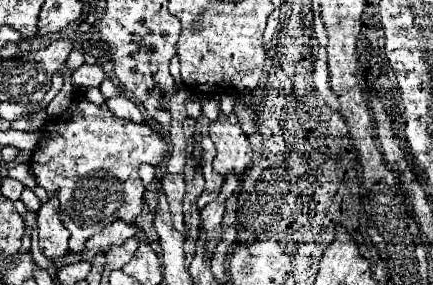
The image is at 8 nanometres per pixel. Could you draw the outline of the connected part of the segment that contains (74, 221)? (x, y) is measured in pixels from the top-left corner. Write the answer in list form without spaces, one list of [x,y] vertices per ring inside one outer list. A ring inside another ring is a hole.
[[[84,95],[74,97],[70,107],[58,115],[50,117],[42,125],[42,133],[46,135],[40,149],[32,155],[32,173],[36,177],[38,187],[42,187],[48,197],[56,195],[60,201],[60,219],[64,227],[70,231],[70,251],[82,253],[86,239],[94,233],[100,233],[116,219],[124,219],[126,223],[134,223],[144,205],[144,183],[138,177],[138,167],[142,163],[162,163],[168,151],[168,143],[160,133],[156,133],[148,125],[132,123],[128,119],[118,119],[104,105],[90,103]]]

